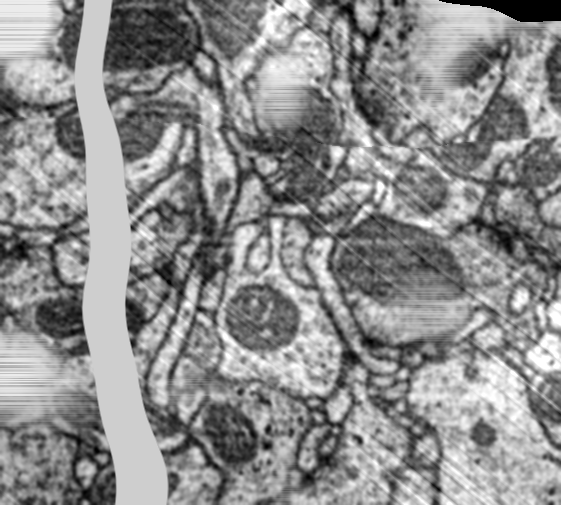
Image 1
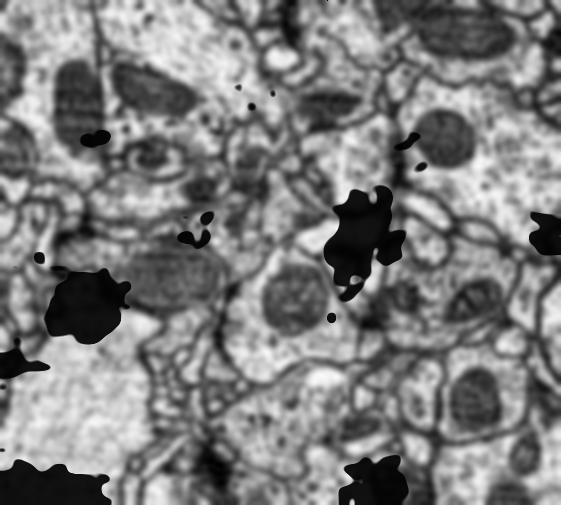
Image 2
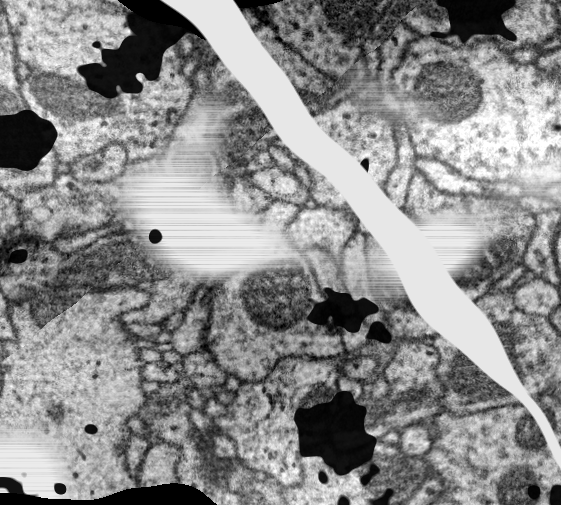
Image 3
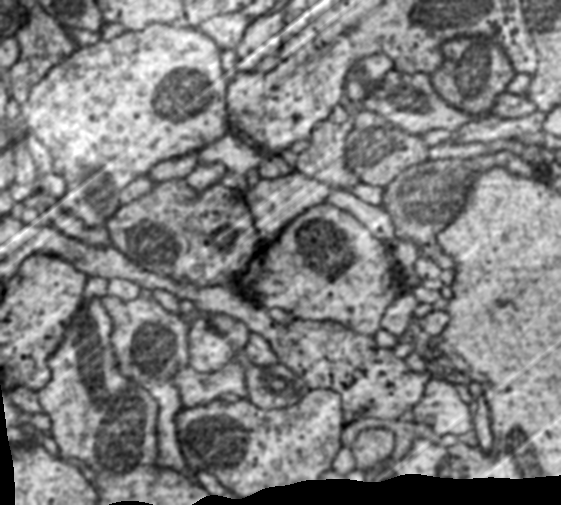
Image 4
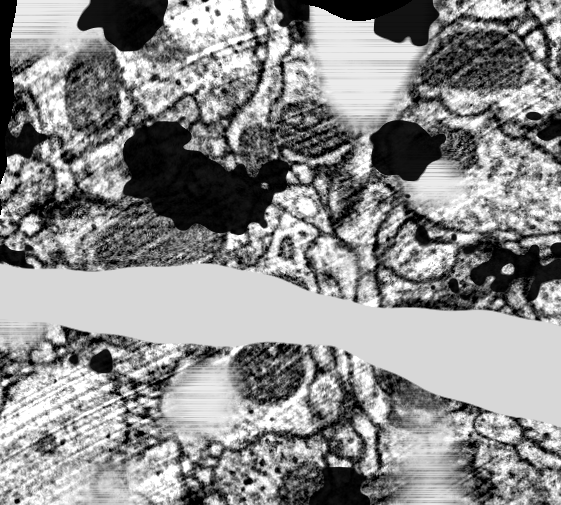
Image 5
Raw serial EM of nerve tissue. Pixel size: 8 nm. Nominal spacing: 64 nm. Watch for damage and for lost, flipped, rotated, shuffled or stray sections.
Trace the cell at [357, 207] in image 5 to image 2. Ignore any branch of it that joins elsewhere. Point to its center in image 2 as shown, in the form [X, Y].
[361, 163]

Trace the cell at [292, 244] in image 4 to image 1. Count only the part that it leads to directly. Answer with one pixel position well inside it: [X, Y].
[271, 330]

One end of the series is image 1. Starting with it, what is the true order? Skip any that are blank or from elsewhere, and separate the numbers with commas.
1, 5, 3, 2, 4

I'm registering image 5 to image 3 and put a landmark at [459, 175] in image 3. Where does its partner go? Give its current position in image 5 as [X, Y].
[446, 226]

